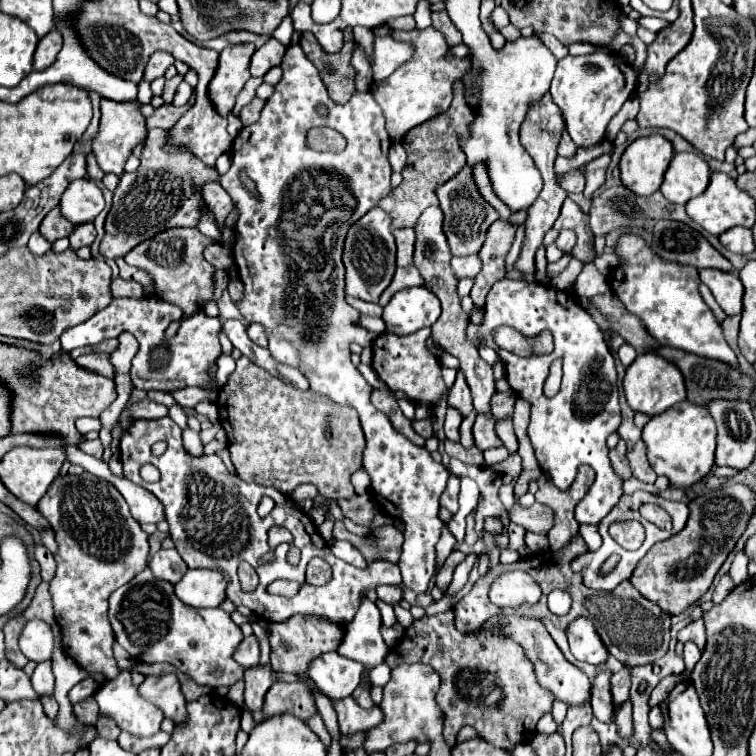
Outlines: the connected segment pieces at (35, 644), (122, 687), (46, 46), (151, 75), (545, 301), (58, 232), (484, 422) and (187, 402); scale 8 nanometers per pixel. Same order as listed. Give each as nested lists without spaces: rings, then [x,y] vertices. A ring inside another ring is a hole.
[[[32,620],[24,626],[20,636],[20,650],[28,660],[50,660],[54,648],[54,636],[44,620]]]
[[[122,670],[114,680],[94,692],[100,714],[120,722],[120,730],[136,736],[152,736],[160,730],[162,712],[148,700],[138,696],[138,688],[130,680],[130,672]]]
[[[52,30],[44,38],[40,38],[34,56],[34,70],[48,68],[56,60],[60,50],[62,50],[62,34],[58,30]]]
[[[156,52],[156,54],[152,54],[150,62],[148,62],[146,70],[144,70],[144,82],[152,82],[152,80],[164,76],[166,68],[172,66],[172,64],[174,64],[174,56],[172,54],[168,54],[168,52]]]
[[[504,278],[500,282],[496,282],[490,290],[490,294],[486,296],[486,318],[482,326],[468,326],[468,338],[478,346],[478,338],[484,338],[488,342],[490,348],[496,350],[496,354],[502,358],[504,366],[506,366],[506,378],[508,384],[512,386],[512,390],[528,400],[532,404],[532,418],[530,418],[530,426],[528,426],[528,436],[532,440],[532,446],[536,450],[536,458],[540,462],[540,468],[552,478],[552,482],[560,488],[560,490],[568,490],[570,484],[574,482],[576,470],[580,464],[590,464],[596,472],[596,480],[590,486],[586,498],[582,498],[576,506],[576,520],[580,524],[600,524],[600,520],[604,520],[604,516],[618,504],[618,500],[622,498],[622,484],[624,480],[614,472],[610,458],[608,458],[608,446],[606,446],[606,438],[618,430],[620,426],[620,404],[618,404],[618,384],[616,384],[616,366],[614,366],[614,358],[604,342],[602,332],[598,330],[596,322],[592,320],[592,316],[578,304],[576,296],[568,290],[556,290],[554,286],[546,286],[546,284],[530,284],[526,280],[510,280]],[[498,326],[512,326],[514,330],[518,330],[524,336],[538,336],[542,330],[550,330],[554,336],[554,352],[546,354],[542,358],[538,356],[530,356],[530,358],[520,358],[512,352],[502,350],[494,338],[492,332]],[[562,358],[562,370],[564,370],[564,378],[562,378],[562,386],[560,392],[554,398],[546,398],[542,392],[544,380],[548,378],[548,368],[552,364],[552,360]]]
[[[54,208],[52,212],[48,212],[48,216],[42,220],[40,224],[40,234],[44,234],[44,238],[48,238],[50,242],[58,240],[58,238],[66,238],[70,236],[74,230],[72,222],[66,220],[62,214],[60,214],[60,208]]]
[[[490,412],[488,414],[476,414],[474,440],[476,440],[478,450],[488,450],[488,448],[502,446],[502,440],[498,438],[498,434],[494,430],[494,418],[492,418]]]
[[[184,388],[184,390],[176,390],[174,392],[174,400],[176,404],[180,404],[182,408],[194,408],[200,400],[216,400],[218,392],[208,392],[200,388]]]

